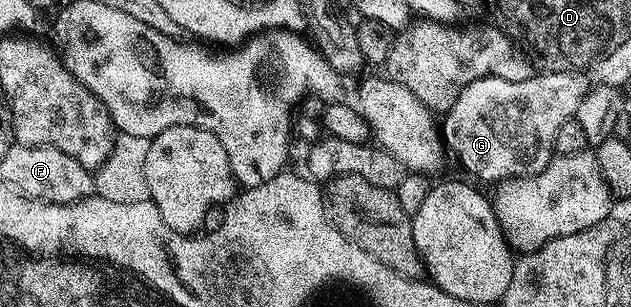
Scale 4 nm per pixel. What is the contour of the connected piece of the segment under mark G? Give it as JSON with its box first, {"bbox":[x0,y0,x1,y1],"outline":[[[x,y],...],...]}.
{"bbox":[443,71,592,185],"outline":[[[547,71],[545,73],[535,73],[531,79],[525,79],[524,81],[504,81],[500,77],[492,77],[491,75],[487,78],[481,78],[480,81],[474,81],[461,91],[460,97],[457,98],[443,116],[443,144],[447,150],[449,148],[456,155],[461,165],[472,175],[470,177],[475,180],[480,179],[490,182],[491,185],[497,185],[505,179],[527,179],[530,175],[539,175],[555,156],[554,142],[556,141],[556,133],[560,130],[560,125],[564,125],[564,121],[577,116],[580,109],[580,101],[584,101],[586,95],[591,91],[592,83],[586,80],[586,77],[585,74],[577,71]]]}

